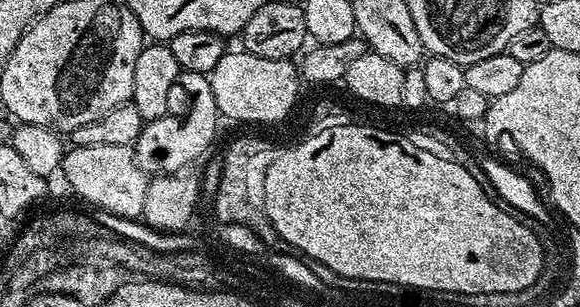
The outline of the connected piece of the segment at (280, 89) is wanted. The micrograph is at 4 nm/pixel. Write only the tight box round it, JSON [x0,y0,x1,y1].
[208,50,300,124]

